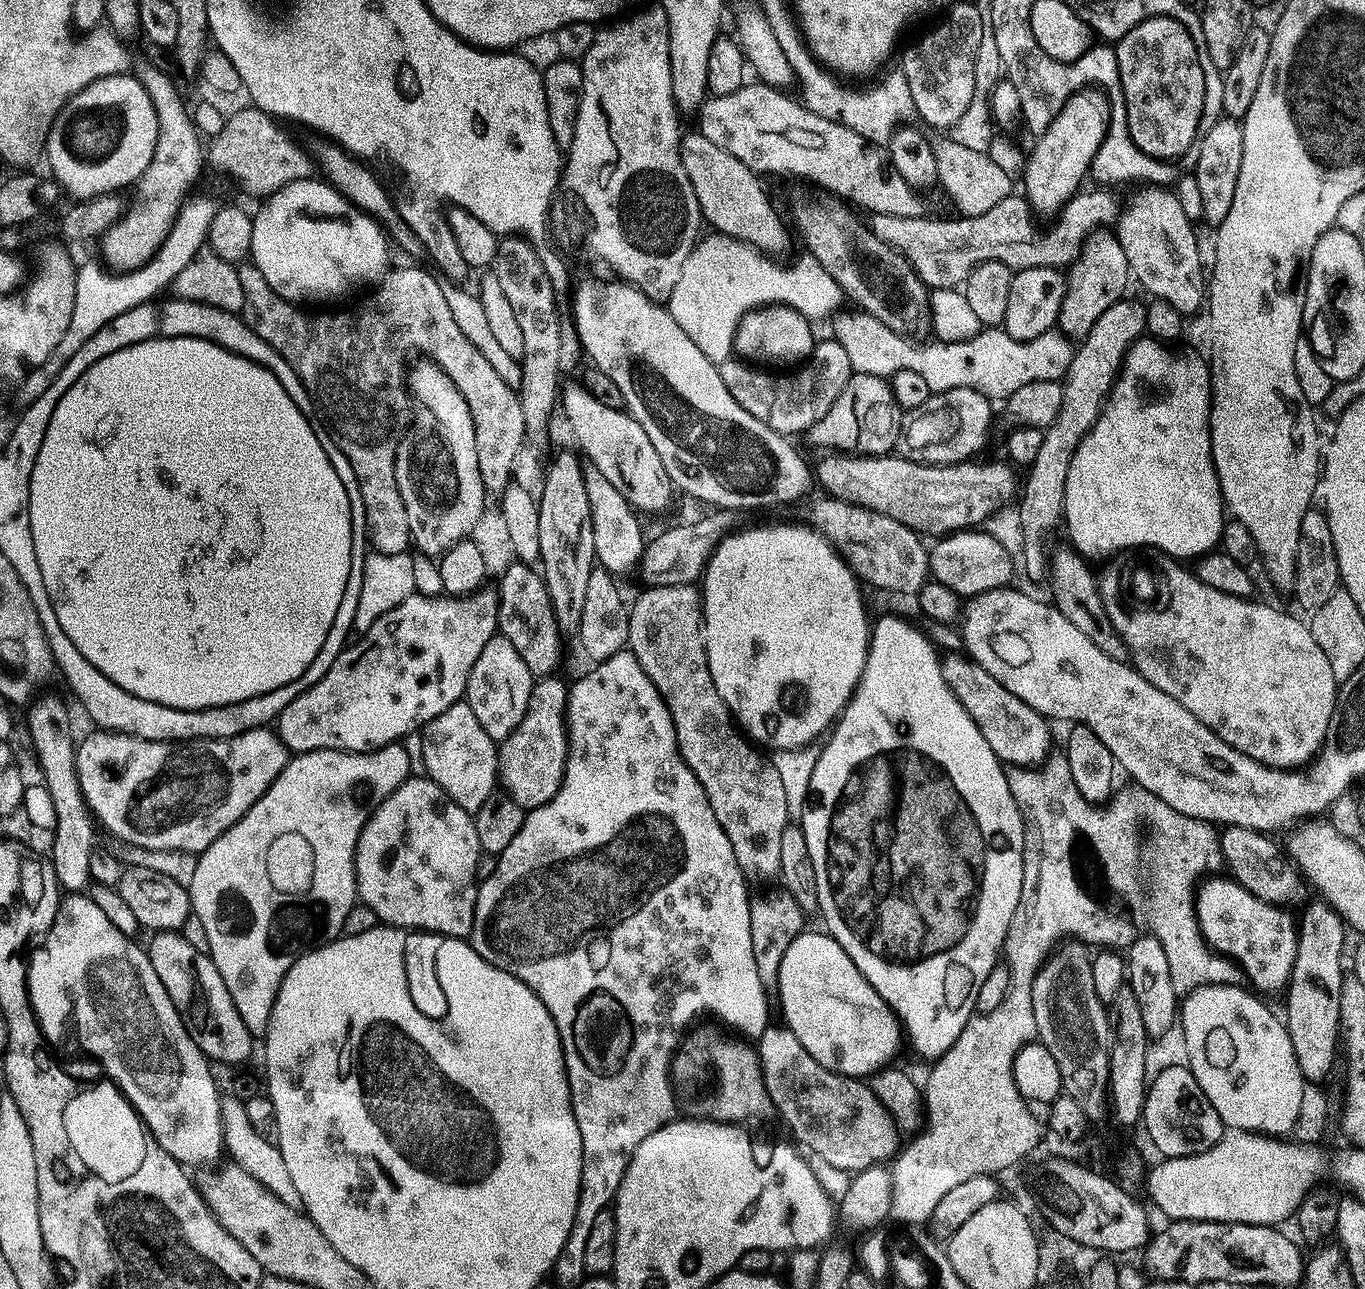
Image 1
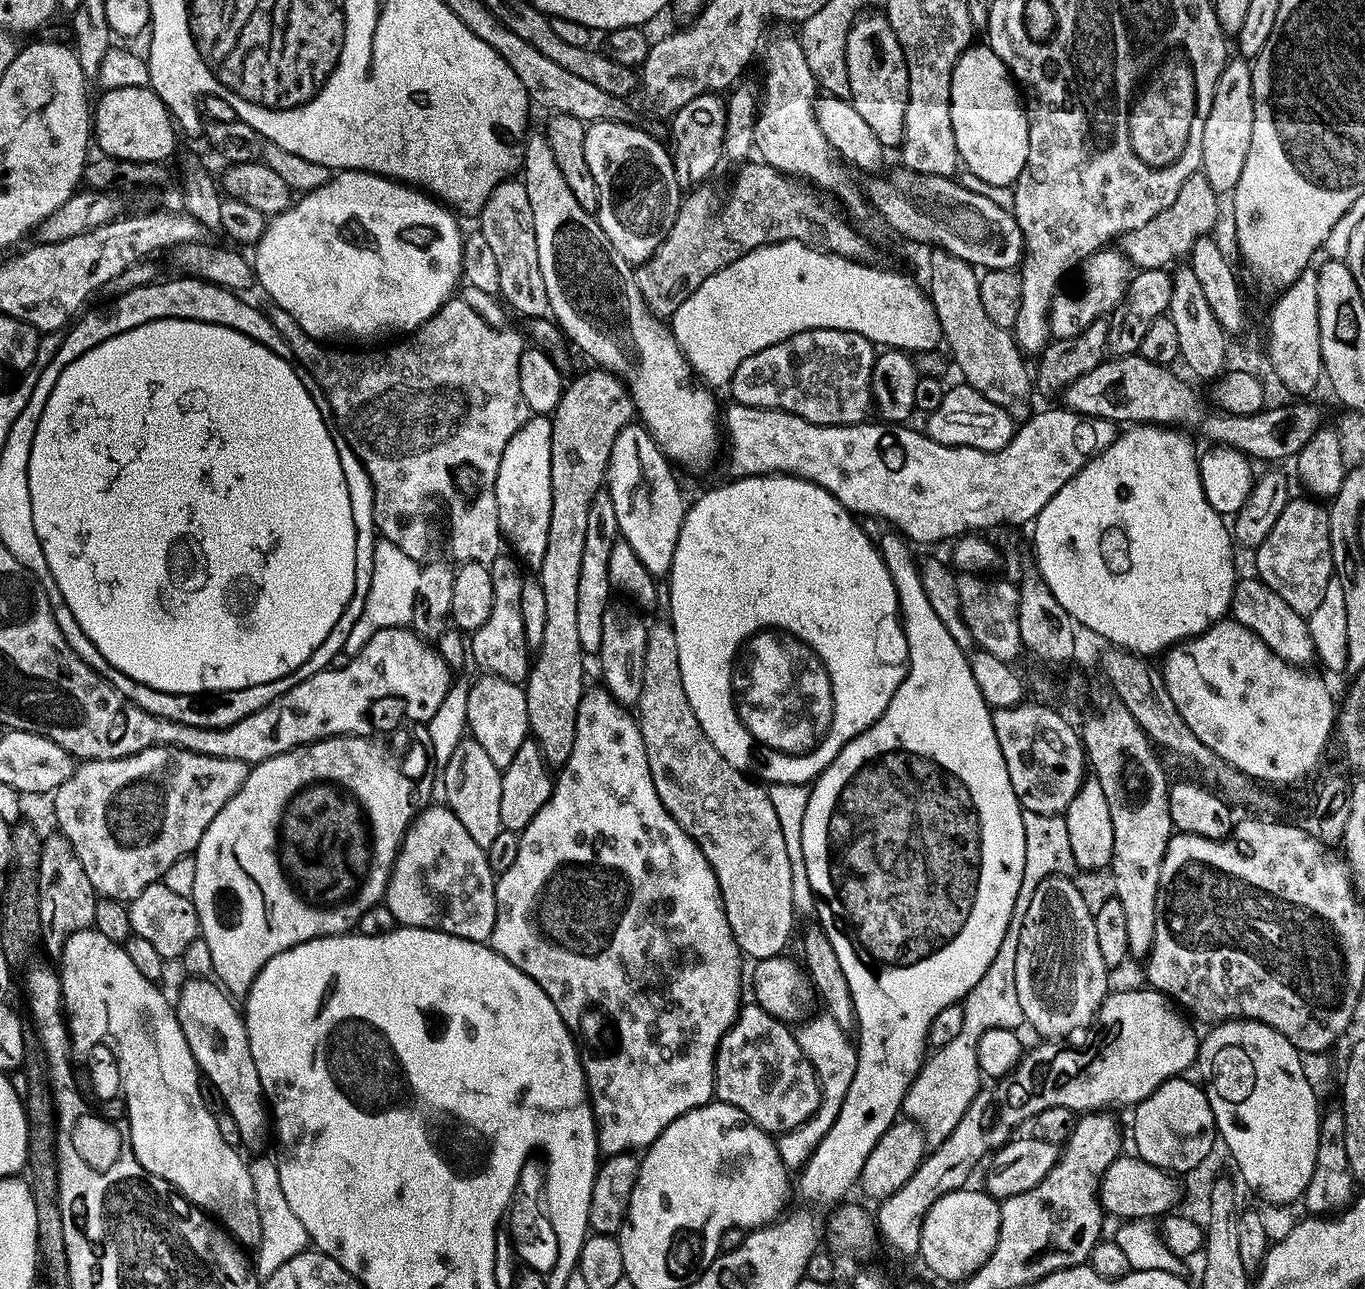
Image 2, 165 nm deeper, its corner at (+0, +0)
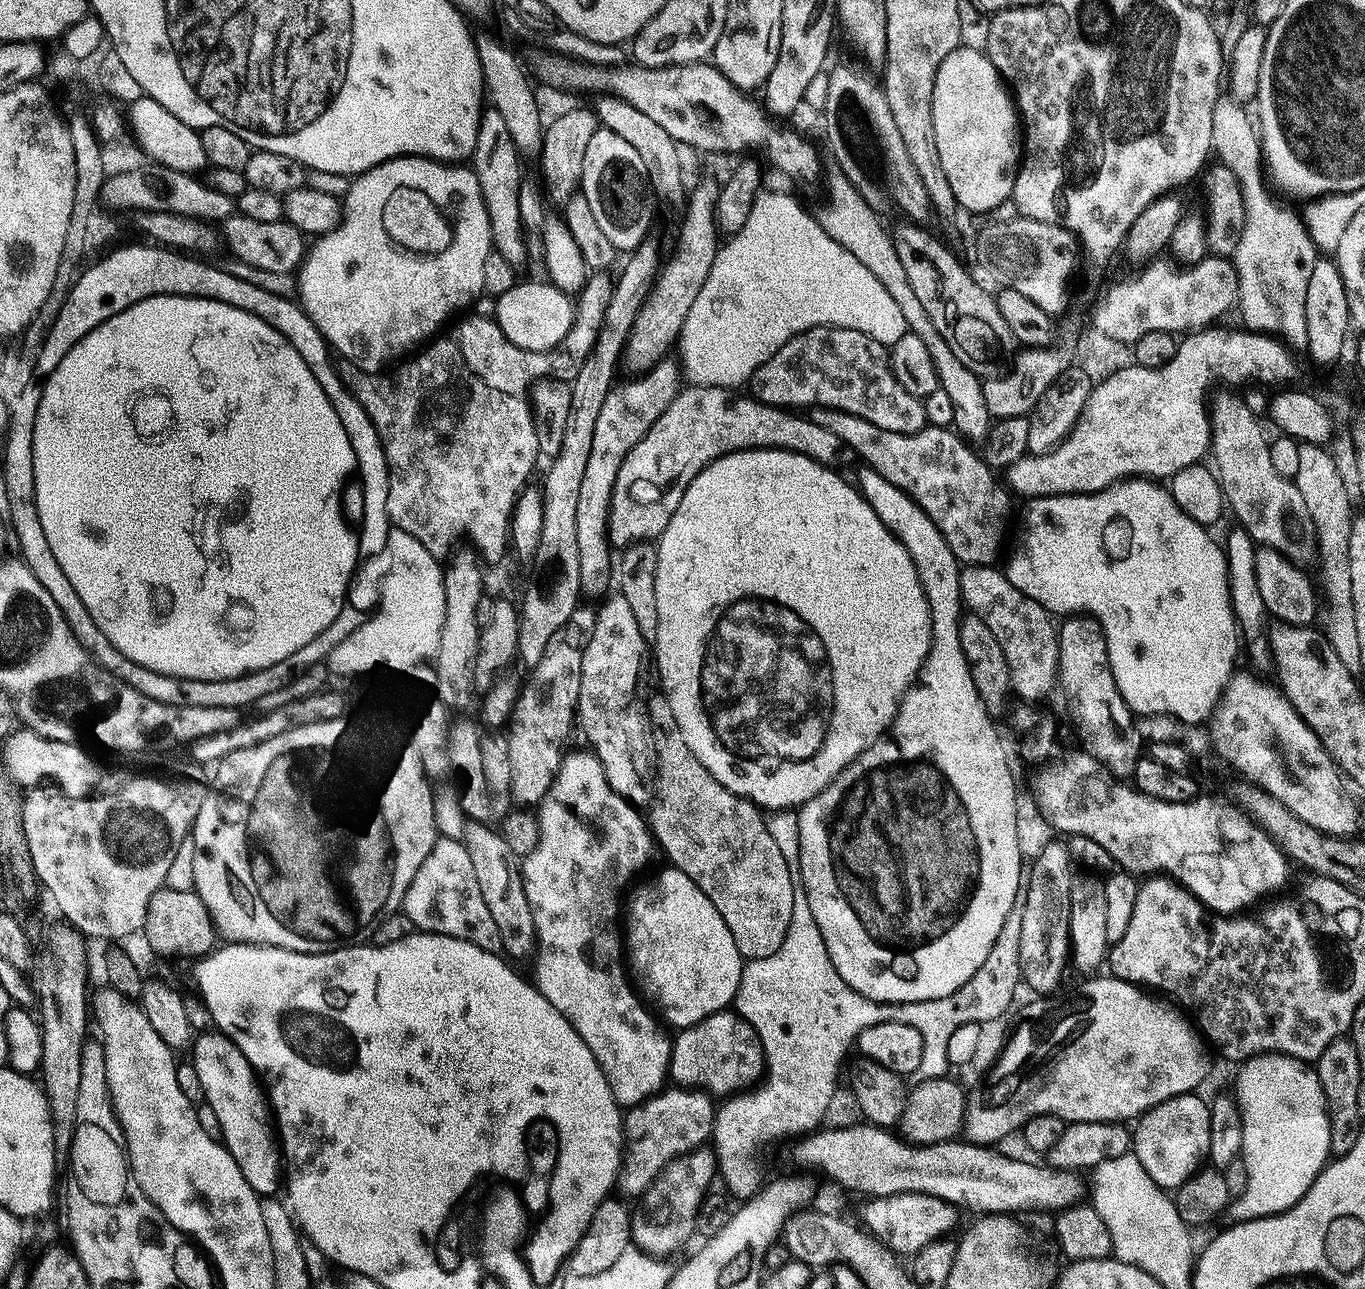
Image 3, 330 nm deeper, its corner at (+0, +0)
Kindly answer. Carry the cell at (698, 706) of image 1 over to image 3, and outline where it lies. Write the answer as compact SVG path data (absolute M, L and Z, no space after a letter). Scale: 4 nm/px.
M663 694L653 695L648 701L648 719L652 722L652 731L654 733L654 768L658 773L658 799L655 801L654 807L650 812L650 827L653 837L664 852L669 856L671 863L678 870L682 870L688 877L695 882L702 890L702 894L706 894L713 902L718 913L722 914L722 919L729 927L730 933L734 936L734 942L741 952L745 961L751 962L761 960L762 958L770 958L774 954L778 954L778 950L782 950L782 942L786 938L786 934L790 930L790 922L794 918L794 890L797 888L797 881L790 878L790 870L786 866L786 858L782 858L782 850L778 850L778 845L774 843L774 834L770 834L768 829L768 821L765 813L756 805L751 804L749 800L742 796L735 796L730 790L726 790L726 786L722 786L722 782L718 782L718 778L714 778L710 774L710 770L706 770L706 766L702 766L702 762L698 762L698 754L694 754L694 750L690 750L689 743L682 734L682 730L678 726L678 718L674 718L674 710L670 708L668 697Z

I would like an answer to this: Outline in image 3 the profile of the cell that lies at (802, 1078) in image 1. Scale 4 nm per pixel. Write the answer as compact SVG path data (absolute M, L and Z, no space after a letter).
M731 1011L716 1013L706 1018L706 1022L698 1022L698 1026L683 1029L677 1036L680 1037L676 1045L673 1043L670 1048L670 1080L673 1085L694 1088L716 1098L731 1098L753 1087L752 1072L765 1071L764 1047L760 1045L756 1032Z

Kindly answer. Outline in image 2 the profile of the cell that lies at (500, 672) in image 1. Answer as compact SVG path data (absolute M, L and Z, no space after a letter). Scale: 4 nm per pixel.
M489 674L481 675L481 680L466 693L468 702L468 732L471 739L476 740L482 750L501 770L514 762L518 750L530 739L530 710L528 694L521 685L508 682L506 678L498 678Z

